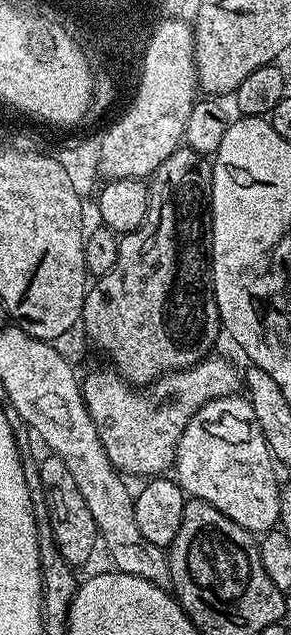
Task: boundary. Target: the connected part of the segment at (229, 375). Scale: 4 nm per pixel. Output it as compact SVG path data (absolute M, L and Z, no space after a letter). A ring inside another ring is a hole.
M208 357L186 369L159 376L154 383L136 389L118 371L91 371L81 379L84 403L96 426L97 435L109 461L124 476L159 477L176 466L175 450L185 433L185 425L205 404L236 394L241 375L231 363Z

